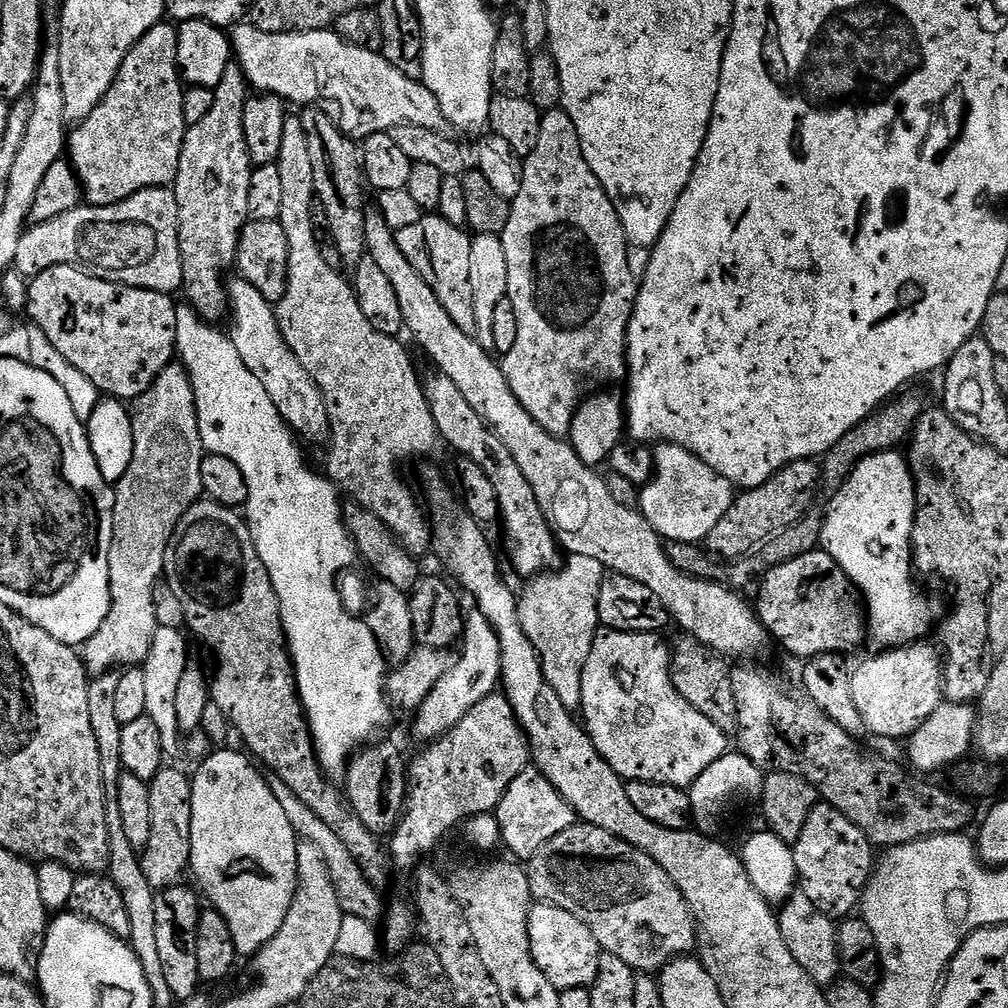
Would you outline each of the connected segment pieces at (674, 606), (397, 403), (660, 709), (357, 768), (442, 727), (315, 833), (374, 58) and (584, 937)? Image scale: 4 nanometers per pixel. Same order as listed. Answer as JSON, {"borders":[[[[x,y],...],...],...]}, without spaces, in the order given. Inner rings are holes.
{"borders":[[[[378,210],[368,212],[366,218],[366,256],[378,265],[386,274],[387,280],[394,286],[394,295],[398,297],[398,307],[402,309],[402,322],[404,332],[412,335],[416,339],[416,344],[433,360],[435,371],[446,374],[454,386],[458,386],[458,391],[466,397],[466,402],[470,402],[470,407],[478,413],[478,418],[482,418],[492,427],[494,434],[502,438],[506,450],[514,454],[514,462],[518,462],[522,474],[526,474],[526,482],[534,490],[534,498],[538,498],[538,506],[542,514],[548,520],[548,526],[556,534],[556,539],[565,553],[581,556],[582,558],[594,558],[594,562],[602,562],[602,566],[609,573],[626,578],[634,578],[642,582],[642,586],[647,586],[662,598],[662,606],[666,606],[669,617],[681,628],[681,633],[687,634],[691,639],[702,642],[720,656],[732,662],[740,662],[743,656],[760,656],[770,645],[770,637],[764,629],[763,622],[756,615],[756,609],[751,603],[743,600],[739,591],[728,587],[727,583],[711,580],[695,580],[692,576],[687,576],[674,562],[670,562],[666,551],[666,544],[660,535],[655,532],[650,522],[635,507],[627,508],[614,493],[608,489],[608,484],[599,476],[597,469],[593,465],[582,462],[578,458],[575,447],[567,439],[550,434],[526,414],[526,408],[514,398],[510,390],[510,384],[506,382],[506,374],[499,363],[496,364],[493,353],[479,344],[475,335],[470,332],[462,331],[454,318],[446,314],[446,309],[442,307],[442,302],[438,302],[438,297],[434,295],[434,290],[426,283],[426,278],[406,262],[406,254],[398,250],[396,233],[390,226],[386,226],[386,218]]],[[[289,115],[286,127],[282,130],[282,150],[275,164],[282,178],[282,214],[280,225],[286,230],[288,243],[288,285],[286,294],[275,305],[276,322],[286,346],[306,366],[306,374],[314,378],[320,388],[328,411],[330,443],[328,448],[328,469],[326,475],[345,497],[351,498],[366,510],[378,514],[390,529],[400,545],[417,558],[434,544],[434,533],[430,517],[421,497],[412,493],[412,488],[400,477],[400,464],[415,456],[424,456],[435,444],[438,433],[434,414],[430,414],[428,399],[424,393],[421,373],[416,373],[412,356],[399,343],[397,337],[387,336],[366,319],[362,306],[358,306],[352,285],[344,280],[328,265],[325,249],[316,241],[316,231],[312,221],[312,206],[317,203],[314,186],[314,166],[310,162],[310,146],[306,142],[306,130],[299,115]]],[[[611,630],[597,632],[594,638],[594,646],[590,646],[590,658],[586,658],[586,666],[582,670],[582,694],[580,695],[579,711],[584,712],[582,720],[586,725],[589,738],[598,750],[598,754],[602,754],[604,761],[618,773],[621,780],[625,782],[641,780],[642,782],[654,782],[655,784],[669,784],[675,788],[688,790],[712,762],[717,762],[729,751],[729,737],[722,730],[718,730],[718,726],[714,726],[714,722],[710,722],[710,718],[698,714],[698,710],[694,710],[694,706],[690,706],[690,702],[686,702],[686,698],[682,698],[682,694],[676,692],[676,687],[672,681],[672,653],[669,645],[667,643],[664,645],[660,639],[662,639],[662,636],[659,632],[613,632]]],[[[388,740],[376,743],[361,747],[349,759],[342,777],[342,788],[348,807],[360,819],[362,826],[375,836],[383,837],[395,829],[404,815],[404,806],[408,803],[408,770],[406,756],[404,760],[398,745]]],[[[476,614],[474,618],[465,619],[462,643],[459,645],[461,656],[455,657],[452,670],[442,678],[442,682],[436,685],[434,690],[422,702],[422,706],[416,709],[412,724],[412,732],[423,742],[431,742],[445,736],[482,698],[493,695],[500,684],[500,671],[502,670],[502,648],[498,646],[498,636],[494,634],[494,628],[484,617]]],[[[269,773],[267,775],[268,785],[274,798],[281,803],[282,810],[285,811],[286,818],[289,819],[291,829],[297,834],[297,837],[307,845],[314,846],[318,854],[323,857],[327,868],[331,884],[336,892],[336,898],[340,911],[343,915],[360,917],[369,922],[379,921],[383,917],[384,902],[381,902],[379,891],[369,883],[365,875],[361,872],[361,867],[353,857],[350,856],[350,850],[346,849],[346,844],[338,838],[338,834],[331,830],[318,818],[316,814],[296,794],[286,782],[276,775]]],[[[241,22],[231,29],[230,39],[235,63],[243,70],[244,79],[257,93],[278,96],[289,105],[318,105],[346,136],[351,136],[357,141],[363,142],[367,136],[375,132],[391,132],[400,124],[422,126],[443,136],[453,131],[446,114],[442,114],[442,106],[438,106],[438,98],[432,100],[434,94],[430,94],[430,90],[424,92],[427,88],[425,84],[421,88],[416,88],[420,80],[412,80],[406,74],[402,74],[380,52],[362,50],[346,42],[334,30],[270,34],[258,30],[251,22]]],[[[536,902],[532,905],[532,913],[528,916],[528,933],[530,934],[530,950],[534,954],[534,962],[546,978],[558,989],[588,988],[596,981],[598,974],[598,962],[602,951],[600,943],[594,938],[594,934],[574,914],[562,910],[553,904]]]]}

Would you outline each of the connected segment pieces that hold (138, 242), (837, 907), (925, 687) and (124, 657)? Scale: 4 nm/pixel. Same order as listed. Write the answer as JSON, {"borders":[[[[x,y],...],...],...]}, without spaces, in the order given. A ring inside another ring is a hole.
{"borders":[[[[171,187],[166,188],[147,188],[130,198],[126,198],[117,204],[93,208],[91,206],[81,206],[70,210],[66,214],[58,214],[58,218],[50,218],[50,222],[41,224],[32,224],[25,227],[22,234],[22,242],[18,242],[18,254],[14,265],[15,271],[20,271],[25,278],[31,278],[42,274],[42,270],[50,270],[54,266],[70,266],[71,268],[80,268],[83,272],[88,272],[92,276],[97,276],[103,280],[109,280],[115,284],[125,284],[131,288],[145,288],[155,292],[167,292],[176,294],[184,287],[184,263],[180,257],[180,219],[178,218],[178,202],[176,201],[175,191]]],[[[817,803],[810,818],[806,818],[806,826],[802,826],[802,834],[798,834],[792,849],[799,891],[804,892],[806,898],[810,898],[810,902],[814,902],[814,906],[818,906],[818,910],[822,910],[822,914],[826,914],[831,920],[839,922],[851,917],[855,913],[852,911],[855,908],[857,911],[861,907],[864,889],[872,879],[874,871],[872,852],[874,853],[874,845],[866,838],[866,834],[862,834],[862,830],[858,830],[858,826],[854,826],[854,822],[850,822],[850,818],[846,818],[846,814],[834,810],[834,806],[829,804]]],[[[928,643],[877,651],[877,656],[851,669],[854,706],[858,706],[858,714],[862,714],[862,722],[869,733],[903,741],[938,710],[945,699],[944,665],[937,645]]],[[[173,362],[158,374],[156,381],[131,405],[133,422],[134,452],[129,469],[120,481],[114,484],[116,501],[114,502],[114,530],[110,542],[110,594],[112,605],[106,622],[82,645],[82,659],[89,677],[95,678],[105,672],[124,670],[129,666],[143,665],[150,654],[152,635],[158,627],[154,614],[154,590],[164,574],[164,559],[170,546],[170,538],[182,522],[182,514],[201,499],[202,462],[205,458],[204,445],[200,443],[198,414],[194,402],[194,390],[183,364]]]]}

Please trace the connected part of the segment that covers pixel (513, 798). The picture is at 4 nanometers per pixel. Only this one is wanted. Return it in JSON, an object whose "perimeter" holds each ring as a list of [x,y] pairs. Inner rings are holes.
{"perimeter":[[[532,766],[510,782],[510,790],[506,790],[494,815],[500,827],[503,847],[508,847],[513,852],[511,855],[520,862],[532,860],[534,854],[550,842],[550,838],[558,838],[562,830],[570,830],[578,820],[576,811],[568,805],[566,798],[562,798],[562,794],[558,794],[558,790],[554,790],[544,775]]]}

